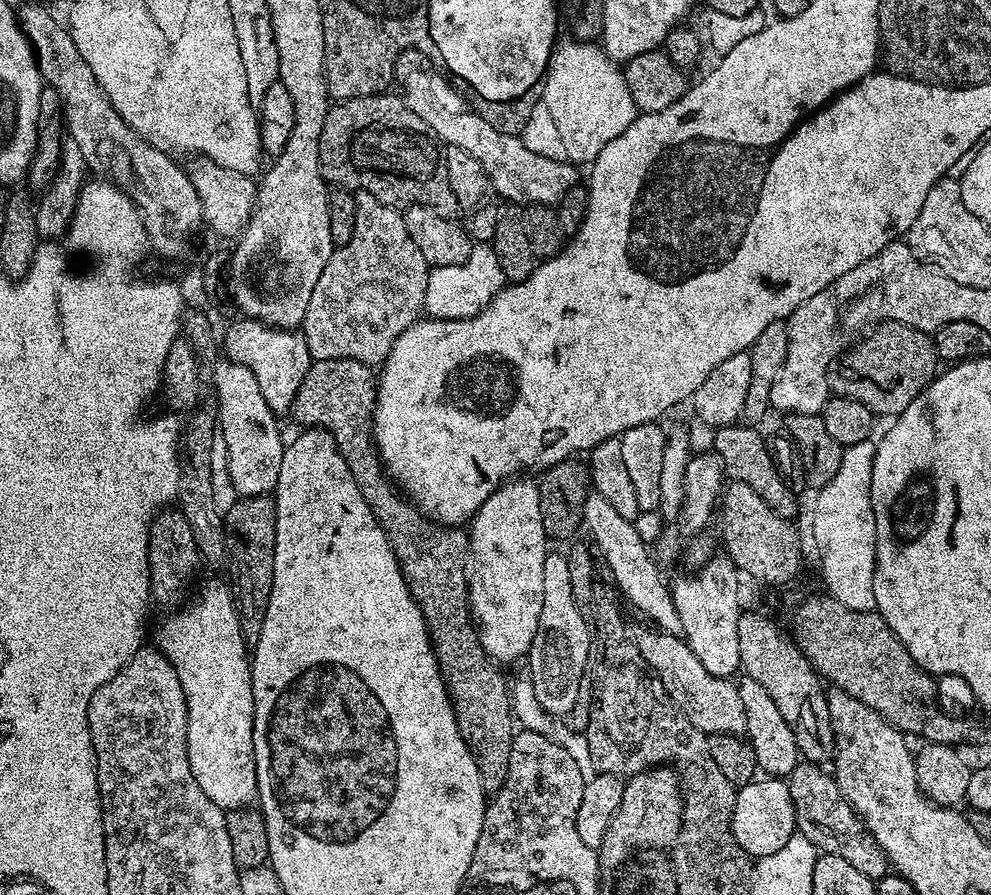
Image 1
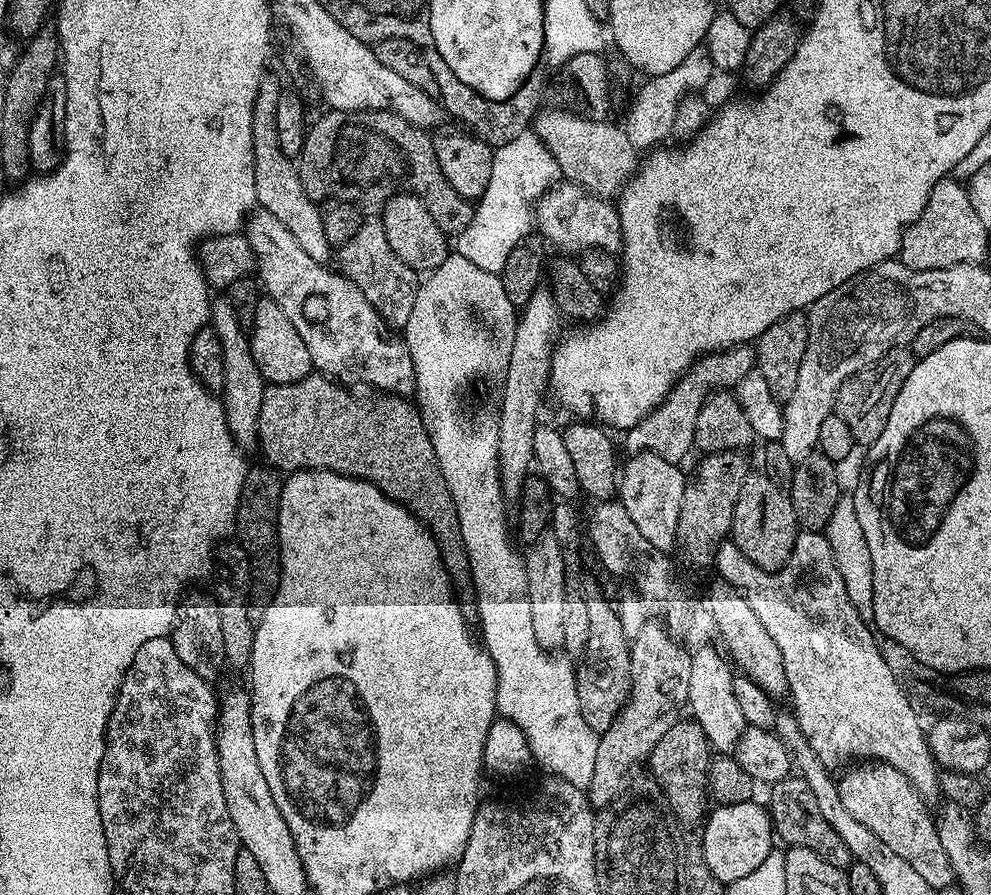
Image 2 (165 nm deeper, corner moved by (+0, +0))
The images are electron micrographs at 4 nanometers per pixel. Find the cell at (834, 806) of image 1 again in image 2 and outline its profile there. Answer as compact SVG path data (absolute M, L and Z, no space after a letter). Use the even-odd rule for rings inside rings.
M789 774L786 779L771 785L769 792L772 793L769 794L768 800L766 799L766 807L772 817L772 827L775 835L785 840L785 845L809 848L814 850L814 854L826 858L830 866L847 869L853 861L852 852L846 846L846 842L842 842L842 838L834 834L830 822L822 818L818 802L814 802L814 794L810 792L810 786L805 780L801 780L799 775Z

